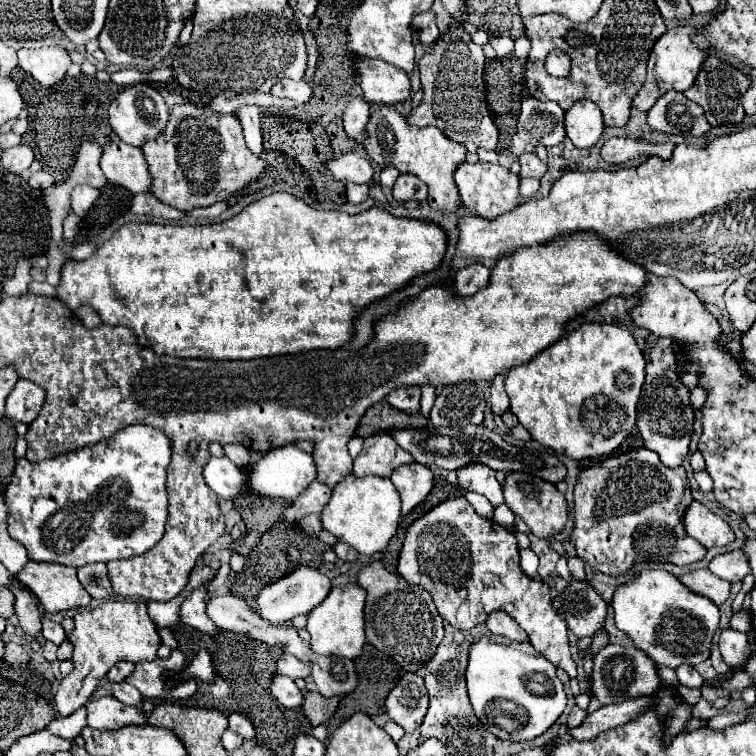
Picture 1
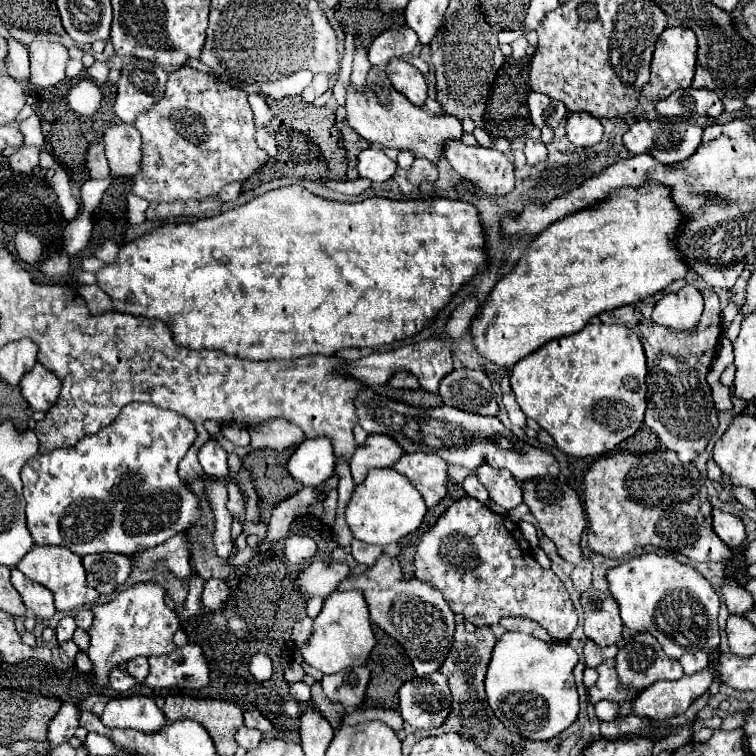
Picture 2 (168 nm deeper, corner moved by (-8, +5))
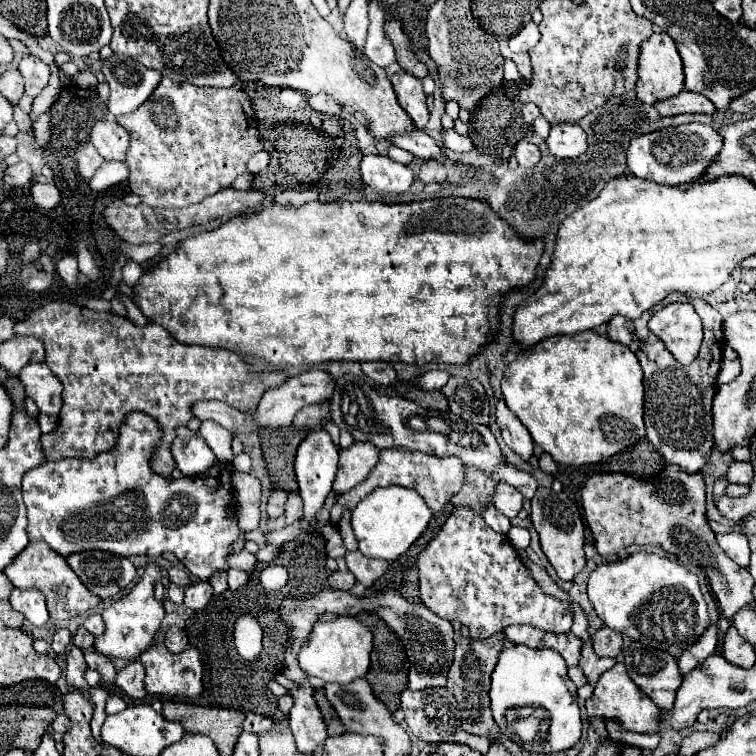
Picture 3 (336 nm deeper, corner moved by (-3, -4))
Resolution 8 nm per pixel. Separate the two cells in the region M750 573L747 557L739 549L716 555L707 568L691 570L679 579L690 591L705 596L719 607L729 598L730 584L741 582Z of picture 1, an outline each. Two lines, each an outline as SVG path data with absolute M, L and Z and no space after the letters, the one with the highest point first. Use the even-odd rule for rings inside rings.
M741 549L714 556L708 563L707 569L714 576L731 583L741 582L751 573L747 557L741 552Z
M707 568L691 570L679 579L690 591L705 596L718 607L729 598L731 582L714 576Z

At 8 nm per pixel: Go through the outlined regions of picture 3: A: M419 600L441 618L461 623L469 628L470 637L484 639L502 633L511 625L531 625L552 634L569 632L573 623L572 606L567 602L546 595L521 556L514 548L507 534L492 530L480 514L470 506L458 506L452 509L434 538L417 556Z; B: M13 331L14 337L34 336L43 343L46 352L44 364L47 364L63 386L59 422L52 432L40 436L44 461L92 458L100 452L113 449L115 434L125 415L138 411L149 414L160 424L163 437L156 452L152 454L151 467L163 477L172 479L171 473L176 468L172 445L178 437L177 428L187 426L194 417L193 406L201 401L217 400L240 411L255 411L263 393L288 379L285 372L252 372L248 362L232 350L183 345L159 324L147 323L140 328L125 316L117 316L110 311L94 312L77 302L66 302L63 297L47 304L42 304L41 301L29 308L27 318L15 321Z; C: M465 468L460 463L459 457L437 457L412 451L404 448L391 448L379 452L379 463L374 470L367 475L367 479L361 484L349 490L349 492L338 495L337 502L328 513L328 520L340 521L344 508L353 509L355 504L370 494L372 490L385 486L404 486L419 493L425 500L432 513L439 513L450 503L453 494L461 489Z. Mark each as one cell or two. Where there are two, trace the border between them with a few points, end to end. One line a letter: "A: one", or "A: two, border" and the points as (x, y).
A: one
B: one
C: one

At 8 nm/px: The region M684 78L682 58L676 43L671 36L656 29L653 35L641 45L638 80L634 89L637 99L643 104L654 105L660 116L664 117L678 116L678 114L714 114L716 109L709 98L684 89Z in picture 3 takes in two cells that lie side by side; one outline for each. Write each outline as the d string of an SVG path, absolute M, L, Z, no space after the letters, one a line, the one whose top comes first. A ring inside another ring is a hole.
M656 29L653 35L641 45L638 80L634 89L637 99L643 104L654 105L666 98L677 96L684 89L684 78L682 58L676 43L671 36Z
M683 89L679 95L666 98L654 104L654 108L660 116L678 116L678 114L707 114L712 115L716 111L709 98L696 92L688 92Z

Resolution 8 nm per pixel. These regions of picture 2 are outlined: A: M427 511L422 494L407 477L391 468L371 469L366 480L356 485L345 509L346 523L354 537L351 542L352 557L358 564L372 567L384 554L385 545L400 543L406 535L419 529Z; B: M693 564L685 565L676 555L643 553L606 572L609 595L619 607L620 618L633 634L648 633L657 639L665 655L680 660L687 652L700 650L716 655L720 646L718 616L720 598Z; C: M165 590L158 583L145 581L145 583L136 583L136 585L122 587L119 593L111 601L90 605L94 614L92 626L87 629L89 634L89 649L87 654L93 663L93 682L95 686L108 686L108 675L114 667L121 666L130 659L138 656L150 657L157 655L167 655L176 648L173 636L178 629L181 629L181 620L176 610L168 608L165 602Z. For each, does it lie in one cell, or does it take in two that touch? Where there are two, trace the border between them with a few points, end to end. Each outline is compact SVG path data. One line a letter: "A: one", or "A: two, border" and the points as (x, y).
A: two, border (354, 539), (369, 543), (383, 546)
B: one
C: one

